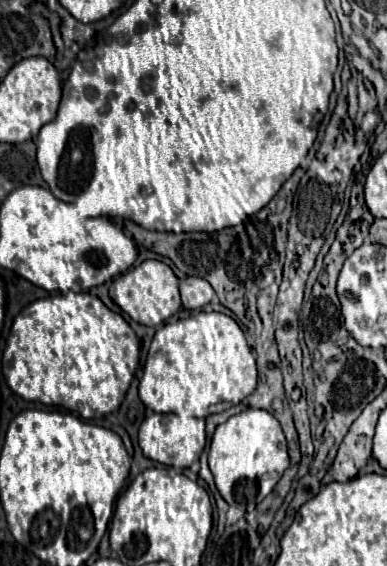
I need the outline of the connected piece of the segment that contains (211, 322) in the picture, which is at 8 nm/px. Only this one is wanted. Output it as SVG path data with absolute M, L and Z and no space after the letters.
M194 313L176 323L164 323L152 339L148 359L144 363L144 373L138 385L142 403L156 413L176 413L190 417L208 417L220 413L244 401L256 389L256 361L252 349L246 343L240 325L224 313Z

